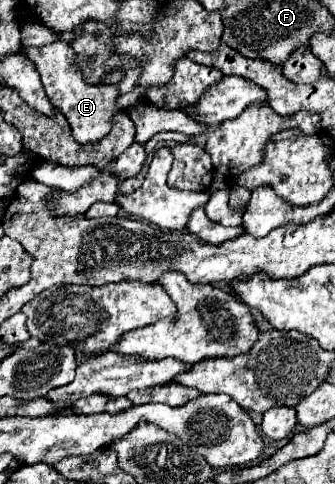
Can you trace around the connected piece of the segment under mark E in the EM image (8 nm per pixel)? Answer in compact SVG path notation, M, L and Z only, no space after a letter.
M54 41L44 47L22 47L20 53L26 55L30 61L34 61L34 65L42 77L46 95L58 107L58 111L62 111L62 115L68 119L68 123L72 127L72 135L78 143L96 143L110 133L114 113L122 111L116 105L120 91L116 85L86 83L82 77L82 71L78 69L78 59L76 59L76 53L70 43Z

